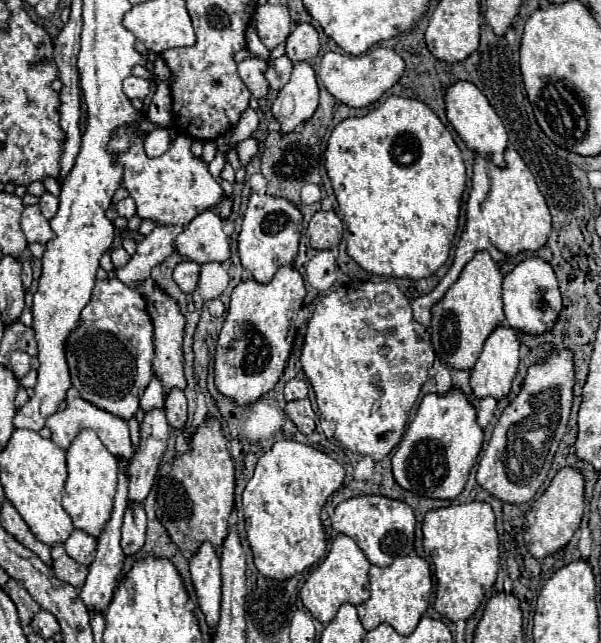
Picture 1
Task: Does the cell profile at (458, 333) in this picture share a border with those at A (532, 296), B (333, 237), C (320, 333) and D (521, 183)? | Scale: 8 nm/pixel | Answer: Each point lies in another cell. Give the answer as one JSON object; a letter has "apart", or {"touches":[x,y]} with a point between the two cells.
{"A":{"touches":[502,301]},"B":"apart","C":{"touches":[431,343]},"D":{"touches":[458,278]}}

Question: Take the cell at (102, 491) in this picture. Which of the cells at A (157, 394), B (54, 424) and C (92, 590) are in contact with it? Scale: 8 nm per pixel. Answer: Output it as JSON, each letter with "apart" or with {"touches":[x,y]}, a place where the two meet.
{"A":"apart","B":{"touches":[98,438]},"C":{"touches":[113,503]}}

